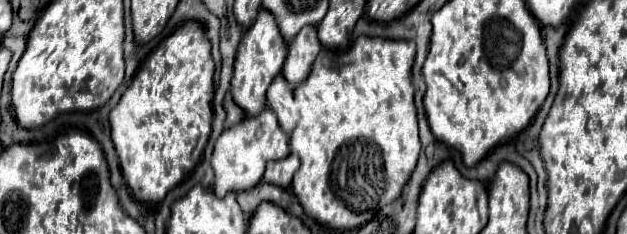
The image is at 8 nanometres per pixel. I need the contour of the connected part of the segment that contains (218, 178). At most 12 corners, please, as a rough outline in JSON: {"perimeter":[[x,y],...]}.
{"perimeter":[[272,110],[222,132],[212,154],[214,194],[254,188],[288,156]]}

